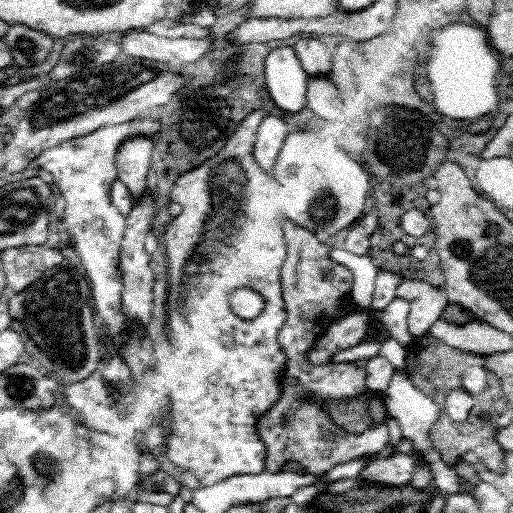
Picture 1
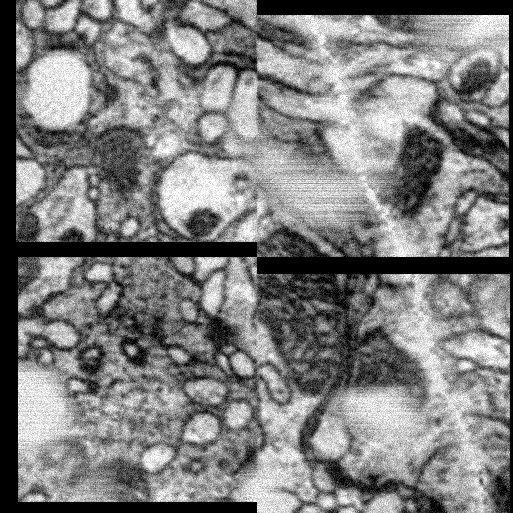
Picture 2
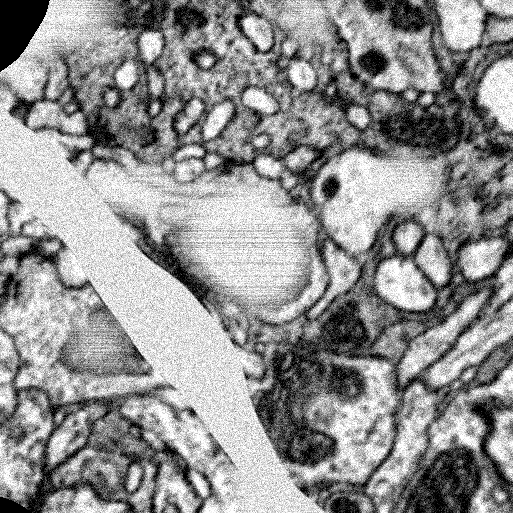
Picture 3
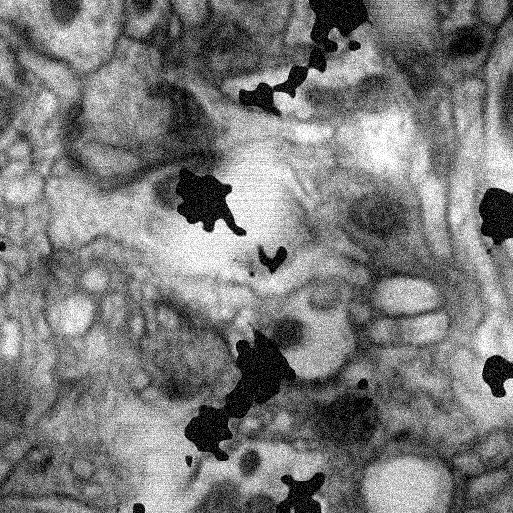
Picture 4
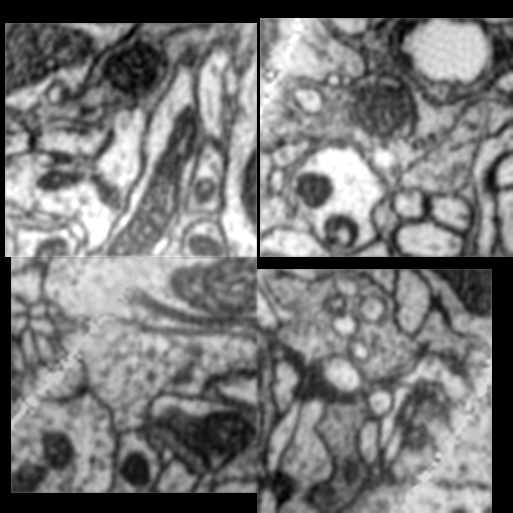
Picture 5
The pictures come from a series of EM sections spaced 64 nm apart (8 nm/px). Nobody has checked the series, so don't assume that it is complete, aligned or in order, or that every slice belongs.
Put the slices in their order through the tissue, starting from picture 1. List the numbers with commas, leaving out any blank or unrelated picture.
1, 5, 4, 2, 3

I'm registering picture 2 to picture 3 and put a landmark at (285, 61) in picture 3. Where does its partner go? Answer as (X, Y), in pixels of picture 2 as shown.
(105, 321)

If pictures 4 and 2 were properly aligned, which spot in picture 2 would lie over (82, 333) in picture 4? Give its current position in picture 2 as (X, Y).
(184, 421)

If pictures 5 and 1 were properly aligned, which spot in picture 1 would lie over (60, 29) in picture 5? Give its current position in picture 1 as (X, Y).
(249, 201)

